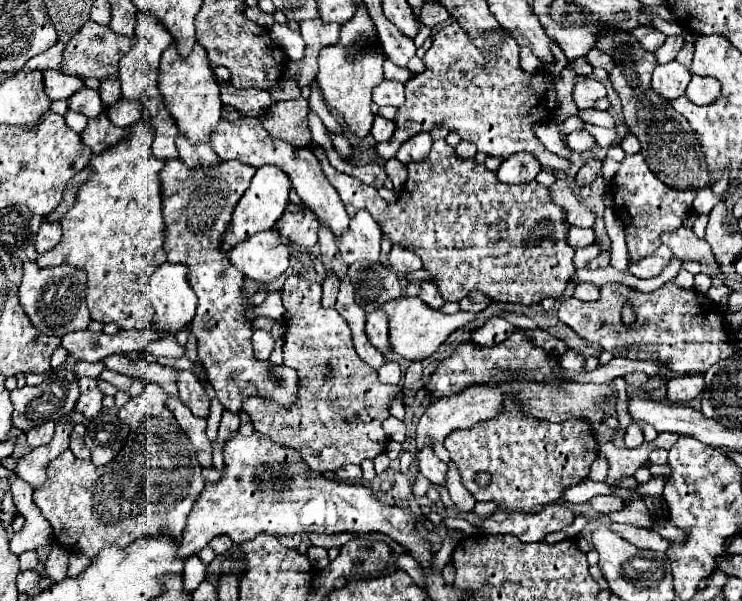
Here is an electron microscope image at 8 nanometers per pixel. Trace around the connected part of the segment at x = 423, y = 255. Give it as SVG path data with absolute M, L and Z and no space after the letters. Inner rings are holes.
M436 141L436 143L432 145L432 151L430 151L428 159L424 159L424 161L420 162L408 163L406 165L408 177L404 191L400 191L400 197L398 197L396 203L386 203L386 201L378 195L378 190L373 186L364 185L364 183L362 183L360 179L356 179L356 177L338 173L338 171L328 163L328 159L326 159L326 155L324 155L324 151L322 151L320 145L316 145L316 147L312 147L312 149L314 149L316 157L320 159L322 171L326 173L328 181L330 181L332 187L338 191L338 195L340 195L344 207L346 207L346 213L348 213L350 217L354 217L360 209L366 209L366 211L374 217L374 221L380 223L382 233L388 235L388 239L390 239L392 243L402 245L402 247L414 251L414 253L422 259L424 269L432 275L432 283L436 283L436 287L440 289L444 301L460 301L464 295L468 295L472 289L476 289L476 291L482 291L482 293L490 295L494 301L512 301L512 303L530 305L530 303L540 303L544 297L560 299L562 293L564 293L564 289L568 287L568 283L570 283L570 279L572 279L572 275L574 275L574 271L576 271L574 265L572 265L574 249L568 247L568 245L564 243L564 235L566 235L566 231L568 231L568 225L560 219L560 211L556 211L556 205L554 205L554 203L548 203L548 187L544 187L544 185L540 185L540 183L504 185L504 183L500 183L500 181L496 179L496 173L494 173L494 171L486 171L486 167L484 167L484 165L478 165L474 159L464 159L464 161L462 161L462 159L456 159L454 149L452 149L450 145L446 145L446 141Z

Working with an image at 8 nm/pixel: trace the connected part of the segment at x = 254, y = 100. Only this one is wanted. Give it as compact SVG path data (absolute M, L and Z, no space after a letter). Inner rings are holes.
M218 81L218 87L220 87L222 103L232 103L234 107L240 107L240 111L248 117L262 115L264 109L274 103L268 91L264 89L254 89L254 87L236 89L232 83L224 83L224 81Z

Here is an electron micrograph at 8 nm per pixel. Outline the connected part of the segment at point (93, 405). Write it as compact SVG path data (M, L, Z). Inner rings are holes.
M80 377L78 379L80 385L80 397L76 401L76 411L84 413L86 417L96 417L100 407L102 407L102 393L96 389L96 379L92 377Z

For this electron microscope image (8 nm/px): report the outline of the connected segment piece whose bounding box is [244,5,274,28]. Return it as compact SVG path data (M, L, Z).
M258 5L247 7L244 13L248 19L266 28L274 22L273 15L264 13Z

